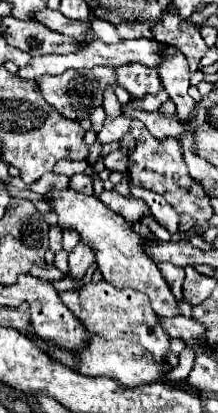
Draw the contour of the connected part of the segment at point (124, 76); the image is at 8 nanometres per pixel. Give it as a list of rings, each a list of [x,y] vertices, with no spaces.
[[[130,63],[116,69],[118,85],[124,87],[132,97],[156,95],[162,89],[158,71],[154,67],[144,67],[140,63]]]

